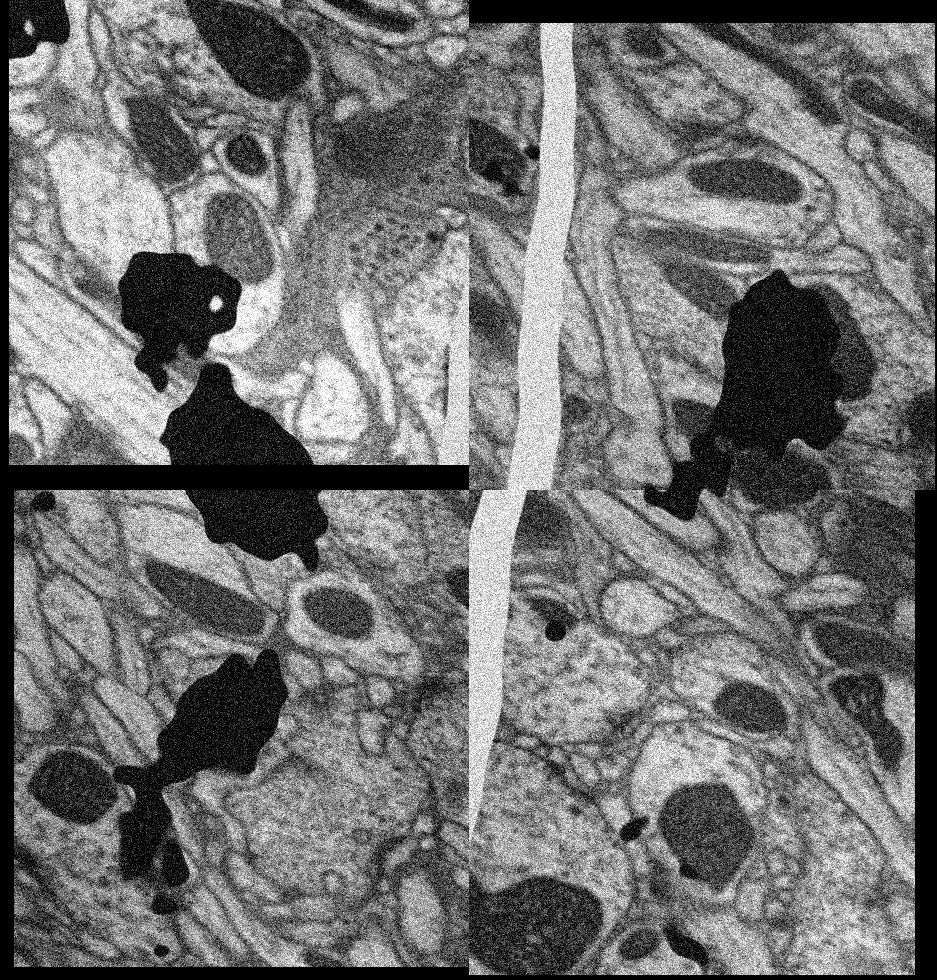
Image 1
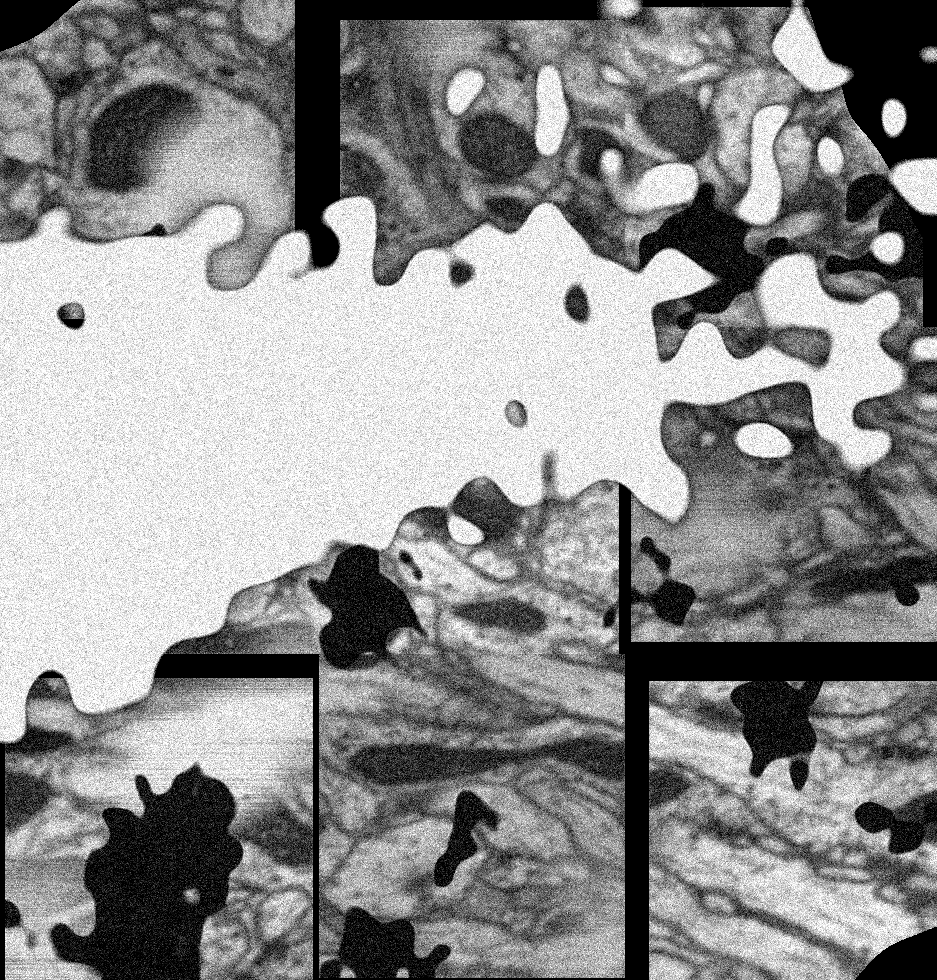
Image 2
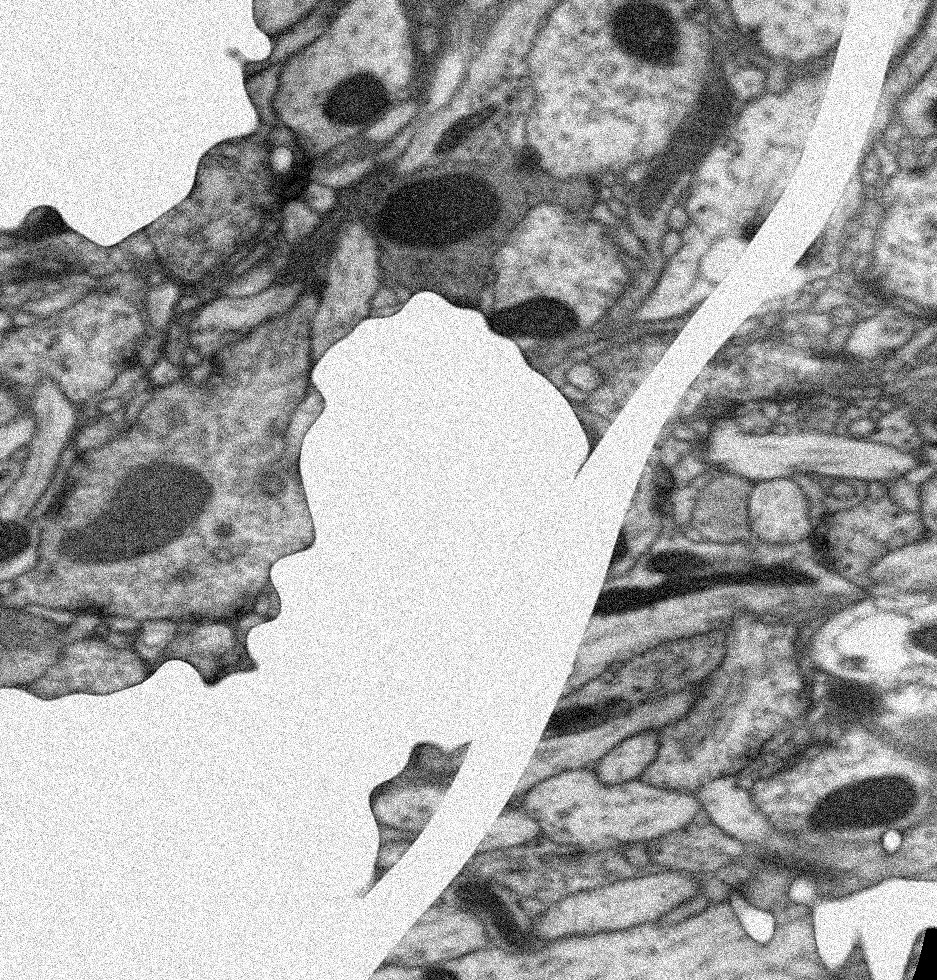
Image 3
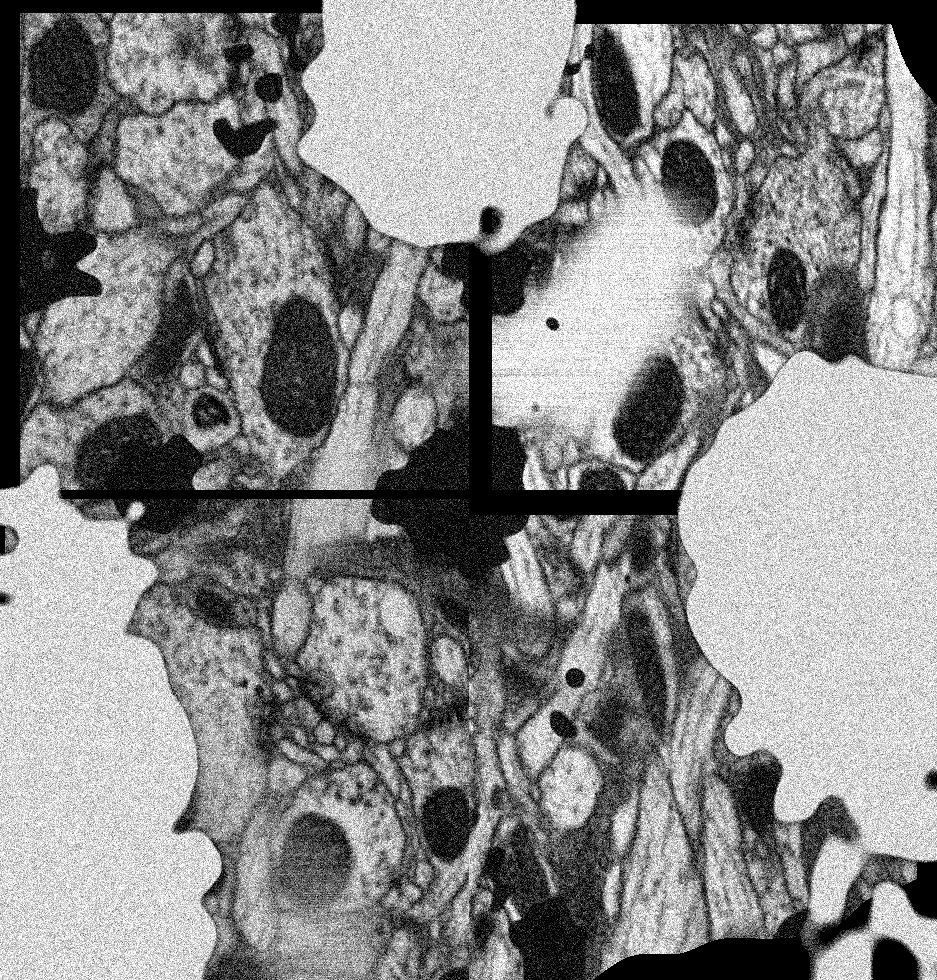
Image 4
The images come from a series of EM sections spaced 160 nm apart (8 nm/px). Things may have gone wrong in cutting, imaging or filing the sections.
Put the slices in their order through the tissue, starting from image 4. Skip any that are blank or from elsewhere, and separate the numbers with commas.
4, 1, 2, 3

